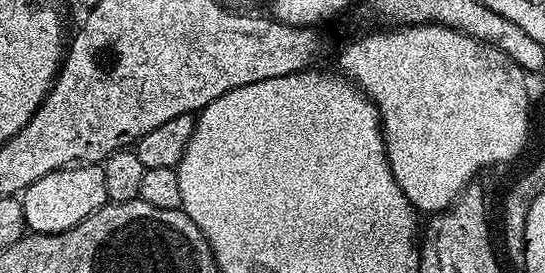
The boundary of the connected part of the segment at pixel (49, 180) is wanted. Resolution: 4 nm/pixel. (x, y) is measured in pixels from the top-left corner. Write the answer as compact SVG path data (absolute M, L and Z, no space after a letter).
M80 164L49 172L25 188L20 199L26 226L31 233L60 234L64 230L72 230L72 226L84 222L84 218L108 203L104 190L104 170L101 164Z

